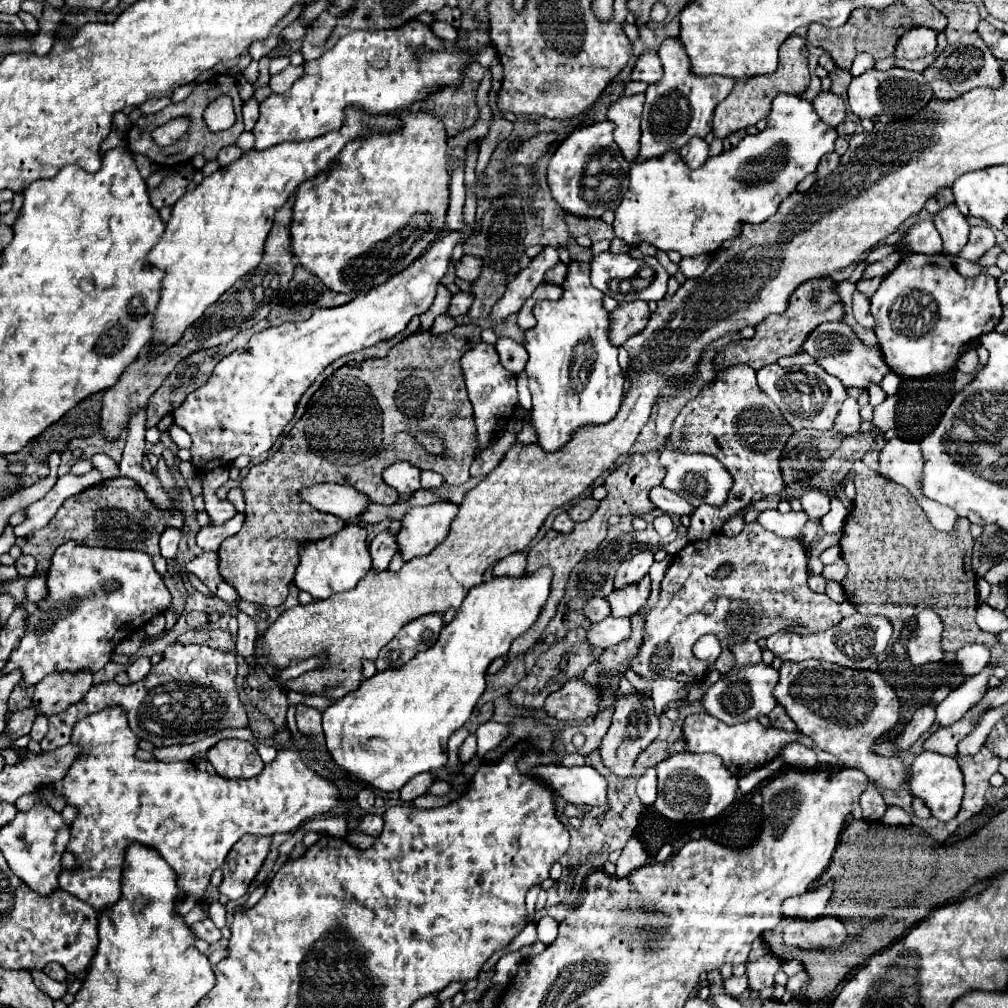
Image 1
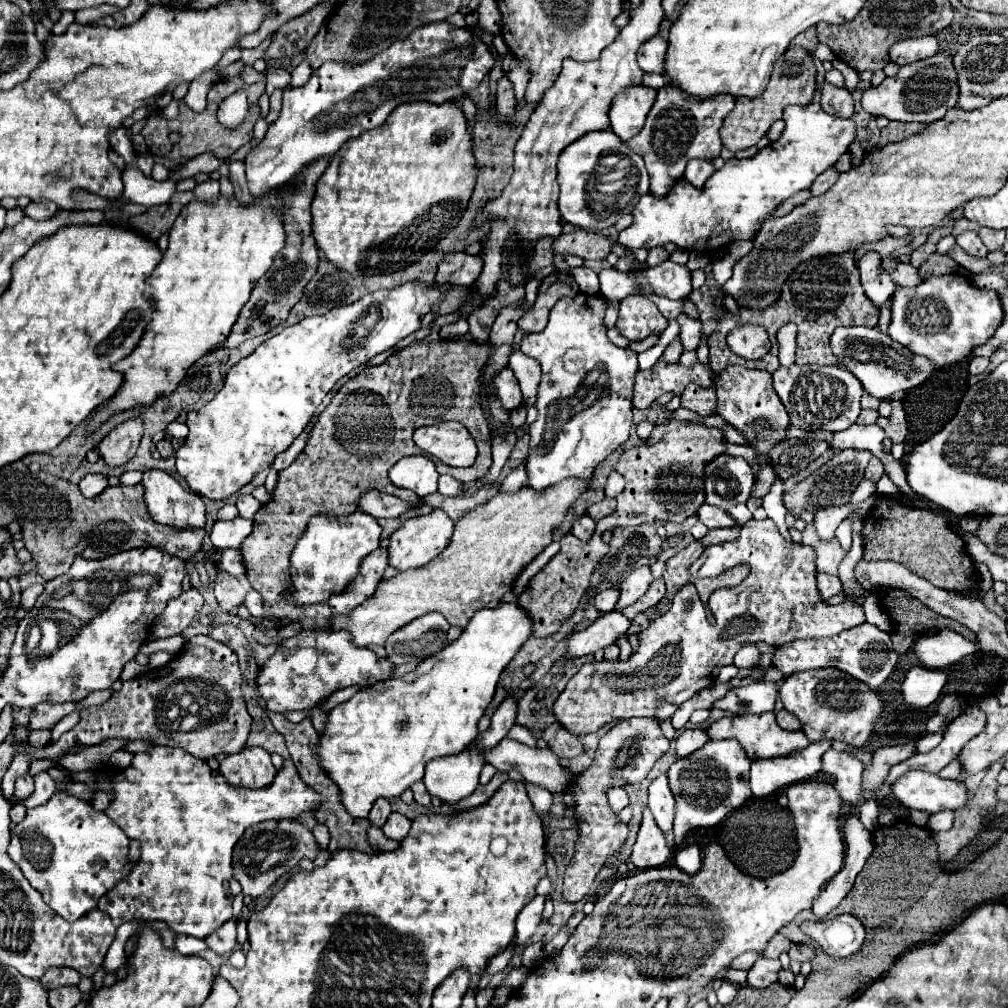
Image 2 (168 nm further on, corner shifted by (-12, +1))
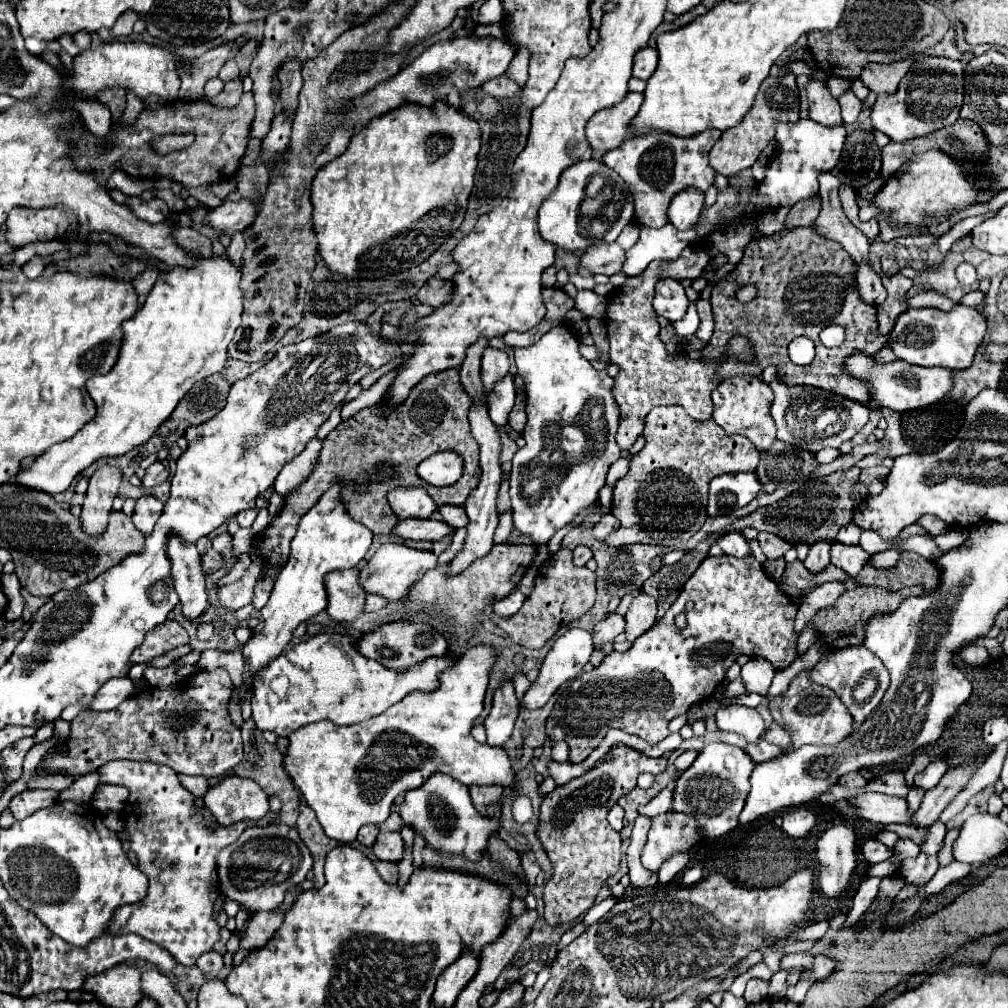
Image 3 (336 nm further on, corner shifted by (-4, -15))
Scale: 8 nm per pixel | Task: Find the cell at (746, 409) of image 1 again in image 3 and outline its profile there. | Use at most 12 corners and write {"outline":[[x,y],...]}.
{"outline":[[754,376],[726,378],[714,422],[760,450],[776,440],[772,388]]}

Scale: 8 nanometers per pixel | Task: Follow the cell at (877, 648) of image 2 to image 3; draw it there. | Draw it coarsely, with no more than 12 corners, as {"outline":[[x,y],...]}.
{"outline":[[864,646],[826,652],[812,670],[856,724],[890,686],[882,660]]}

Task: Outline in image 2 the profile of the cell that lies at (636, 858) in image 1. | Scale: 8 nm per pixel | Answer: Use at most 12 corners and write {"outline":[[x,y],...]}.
{"outline":[[646,808],[630,862],[658,868],[672,850]]}

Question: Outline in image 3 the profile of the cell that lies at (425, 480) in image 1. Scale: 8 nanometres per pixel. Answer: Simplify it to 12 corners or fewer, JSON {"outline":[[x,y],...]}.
{"outline":[[442,506],[444,522],[456,528],[468,526],[468,516],[464,508]]}

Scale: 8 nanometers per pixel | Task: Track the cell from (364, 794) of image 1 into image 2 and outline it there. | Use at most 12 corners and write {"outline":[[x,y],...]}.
{"outline":[[390,800],[374,802],[368,820],[374,826],[384,826],[392,812]]}

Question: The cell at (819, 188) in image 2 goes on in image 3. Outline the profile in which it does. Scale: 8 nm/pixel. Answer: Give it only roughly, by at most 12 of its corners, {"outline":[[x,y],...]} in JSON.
{"outline":[[820,198],[800,200],[790,208],[784,228],[812,226]]}

